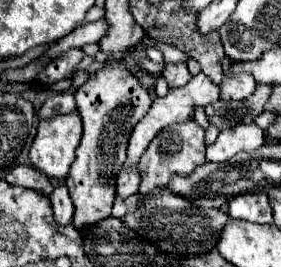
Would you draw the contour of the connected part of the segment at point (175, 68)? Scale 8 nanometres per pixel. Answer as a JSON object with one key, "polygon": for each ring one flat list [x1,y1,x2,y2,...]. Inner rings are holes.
{"polygon":[[168,64,168,66,164,66,162,76,166,78,170,88,180,88,192,78,188,68,186,68,186,64]]}

